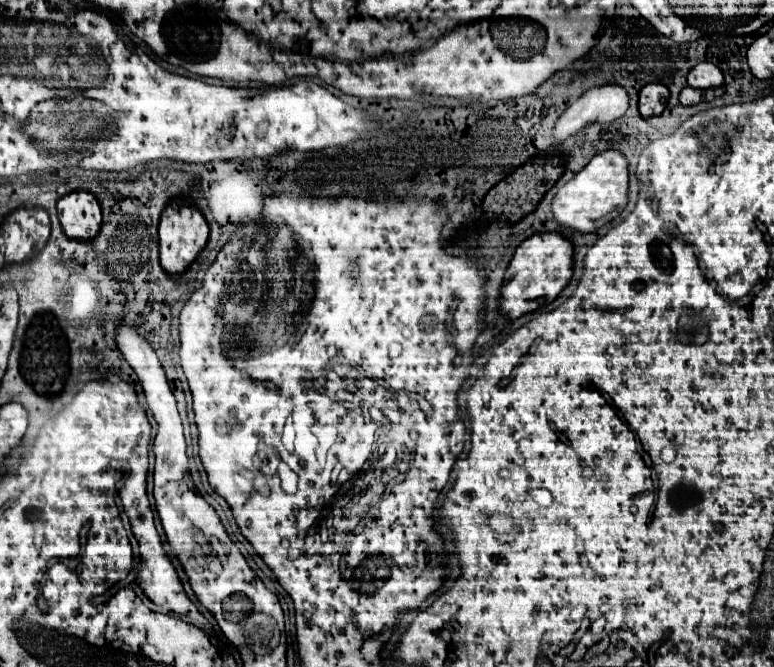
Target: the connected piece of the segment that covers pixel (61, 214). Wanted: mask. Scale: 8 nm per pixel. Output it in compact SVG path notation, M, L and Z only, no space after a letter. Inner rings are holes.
M76 191L58 201L58 219L66 237L88 241L100 233L102 213L94 195Z

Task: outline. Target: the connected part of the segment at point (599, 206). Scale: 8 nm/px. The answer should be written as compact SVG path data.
M604 151L578 171L566 185L558 189L552 199L554 221L566 229L592 233L620 215L628 201L628 161L618 151Z

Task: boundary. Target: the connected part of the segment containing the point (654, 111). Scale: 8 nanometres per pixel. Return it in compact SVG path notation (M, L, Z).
M646 85L646 87L642 87L640 99L638 99L640 115L644 119L660 115L664 111L664 107L666 107L668 95L670 93L668 93L668 89L664 85Z

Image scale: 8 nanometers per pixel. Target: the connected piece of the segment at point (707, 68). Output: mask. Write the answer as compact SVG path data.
M708 61L698 63L698 65L688 73L688 85L694 87L694 89L702 89L702 91L712 89L712 87L720 87L722 81L724 81L722 71L720 71L716 65L708 63Z

